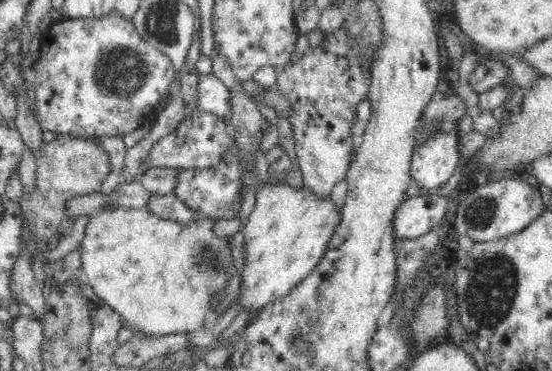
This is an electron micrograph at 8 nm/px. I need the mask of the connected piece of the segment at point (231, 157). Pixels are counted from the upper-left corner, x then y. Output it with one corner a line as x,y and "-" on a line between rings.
229,131
229,138
231,138
231,145
223,153
221,163
217,163
215,167
177,168
177,185
173,193
179,198
179,201
196,213
198,220
232,220
238,217
242,199
240,193
244,188
242,177
245,172
255,168
255,162
263,154
259,148
260,140
251,157
238,157
234,135
231,131

